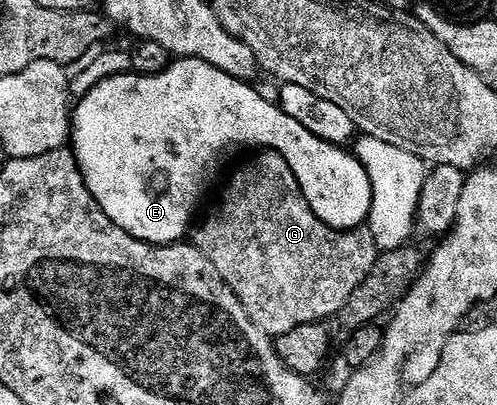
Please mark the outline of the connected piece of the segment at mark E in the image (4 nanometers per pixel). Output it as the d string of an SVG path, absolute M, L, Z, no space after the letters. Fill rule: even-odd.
M178 58L162 75L138 75L136 73L116 75L99 85L95 85L95 89L91 89L87 94L80 96L78 103L81 104L78 107L76 104L73 115L74 129L71 133L73 156L76 157L77 163L81 167L81 172L85 177L85 183L91 189L95 201L99 201L103 213L107 213L107 217L111 217L111 221L115 225L119 225L119 229L123 229L131 237L135 237L139 241L154 245L172 245L182 242L186 238L185 234L189 231L189 222L192 221L193 214L196 213L197 206L201 203L201 198L208 193L209 186L216 181L217 174L221 171L221 158L229 150L237 151L240 147L257 147L253 149L278 151L297 174L297 180L301 182L301 188L311 205L311 209L315 213L315 217L319 217L319 221L323 221L331 229L336 231L355 231L364 228L368 224L369 214L373 205L373 185L367 169L357 159L356 154L349 152L348 155L345 152L348 150L344 146L328 143L319 137L315 137L315 133L303 129L303 125L299 125L299 121L295 121L295 117L287 117L287 113L281 110L274 100L272 103L271 100L264 99L253 88L253 85L250 85L246 80L231 77L227 73L215 69L209 63L204 63L202 59Z

